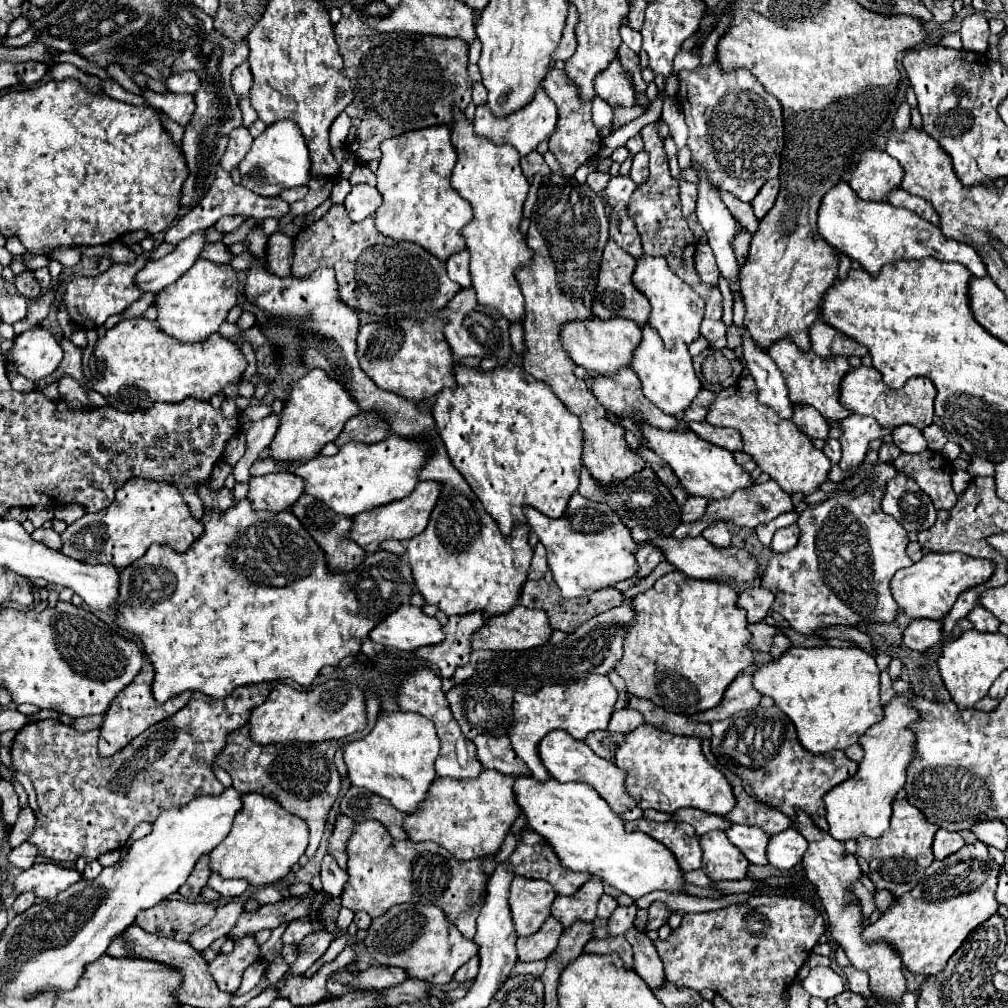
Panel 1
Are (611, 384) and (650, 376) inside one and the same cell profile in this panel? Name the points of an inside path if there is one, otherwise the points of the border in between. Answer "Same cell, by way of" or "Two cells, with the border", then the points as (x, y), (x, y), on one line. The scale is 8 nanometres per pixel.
Two cells, with the border (630, 366), (639, 376), (641, 389), (645, 397), (667, 415), (679, 417)

